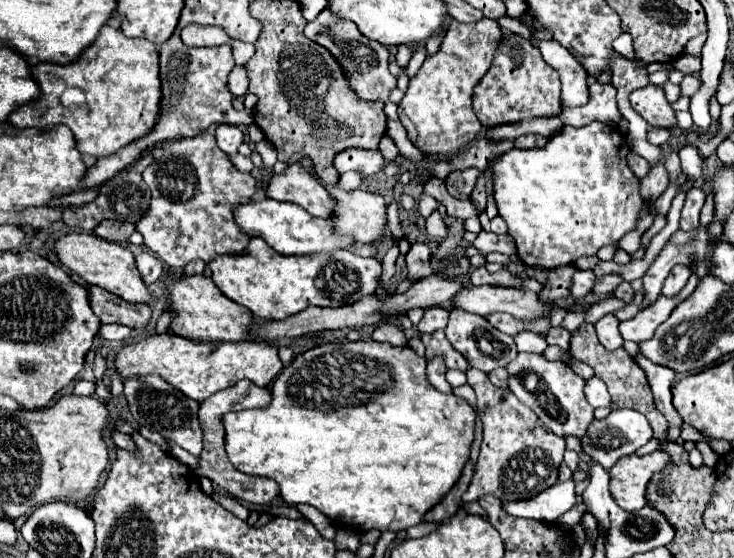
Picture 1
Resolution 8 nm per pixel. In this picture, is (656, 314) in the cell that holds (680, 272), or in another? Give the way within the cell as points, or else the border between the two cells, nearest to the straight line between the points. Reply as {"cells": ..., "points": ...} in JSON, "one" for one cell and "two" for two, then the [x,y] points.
{"cells":"two","points":[[661,295],[664,295],[666,298],[676,297],[686,286],[691,272]]}

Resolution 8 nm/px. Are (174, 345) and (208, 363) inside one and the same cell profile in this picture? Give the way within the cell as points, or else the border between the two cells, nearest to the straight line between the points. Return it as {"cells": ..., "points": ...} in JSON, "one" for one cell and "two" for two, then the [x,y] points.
{"cells":"one","points":[[188,359]]}

